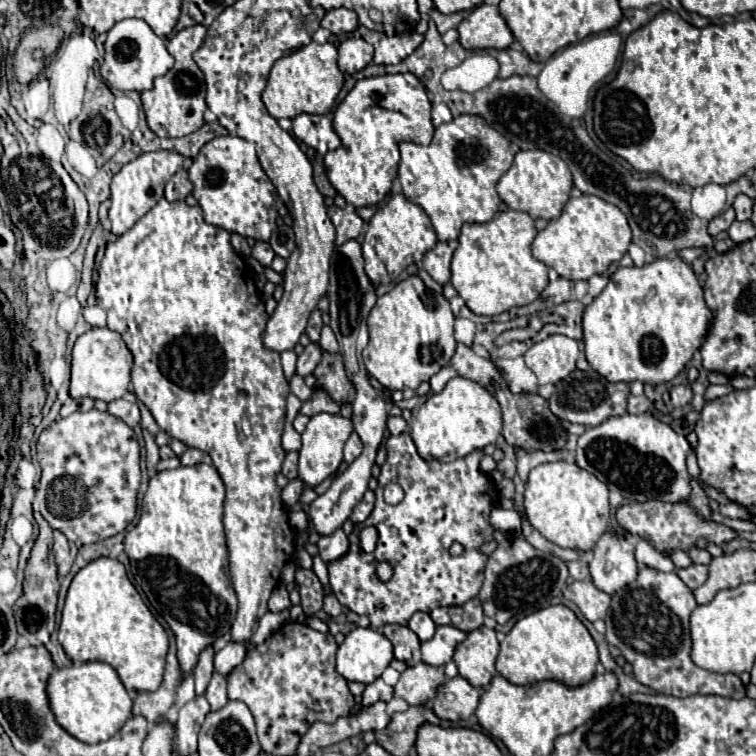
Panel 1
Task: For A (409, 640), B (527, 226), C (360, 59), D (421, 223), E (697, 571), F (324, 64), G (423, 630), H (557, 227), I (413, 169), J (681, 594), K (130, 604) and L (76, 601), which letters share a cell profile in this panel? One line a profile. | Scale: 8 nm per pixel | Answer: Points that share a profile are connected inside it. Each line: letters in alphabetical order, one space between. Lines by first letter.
A
B
C
D
E
F
G
H
I
J
K L

